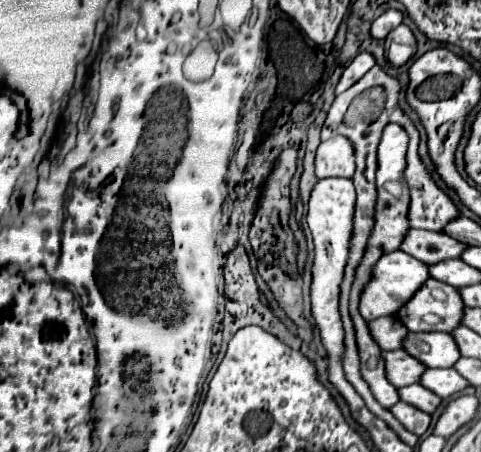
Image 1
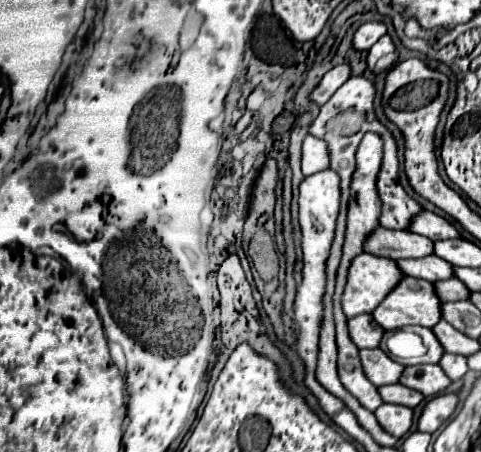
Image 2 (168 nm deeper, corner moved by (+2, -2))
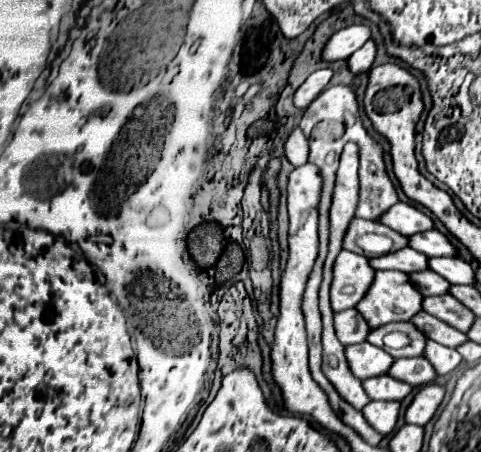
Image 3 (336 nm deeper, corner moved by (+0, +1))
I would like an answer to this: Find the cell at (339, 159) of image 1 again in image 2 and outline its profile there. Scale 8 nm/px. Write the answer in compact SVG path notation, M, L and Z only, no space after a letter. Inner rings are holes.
M308 134L302 142L302 174L310 176L328 166L330 162L326 160L326 142Z

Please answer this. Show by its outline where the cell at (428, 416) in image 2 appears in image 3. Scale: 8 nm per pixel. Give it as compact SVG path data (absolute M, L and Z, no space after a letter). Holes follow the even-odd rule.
M436 383L422 387L418 391L418 395L414 397L414 403L406 411L406 423L414 423L414 425L424 427L438 411L438 407L444 399L444 393L446 393L444 387L440 387Z

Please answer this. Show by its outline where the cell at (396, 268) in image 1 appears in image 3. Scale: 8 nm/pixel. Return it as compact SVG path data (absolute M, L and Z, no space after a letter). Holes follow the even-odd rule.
M342 251L336 259L334 281L330 287L332 309L338 313L356 307L364 299L364 293L368 293L374 275L376 271L368 265L368 257Z

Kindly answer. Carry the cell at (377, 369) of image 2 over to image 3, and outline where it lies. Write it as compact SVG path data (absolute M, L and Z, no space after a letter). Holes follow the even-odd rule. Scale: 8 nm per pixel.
M368 341L346 347L346 359L348 359L352 373L362 381L370 377L386 375L394 363L394 359L384 349L374 347Z

